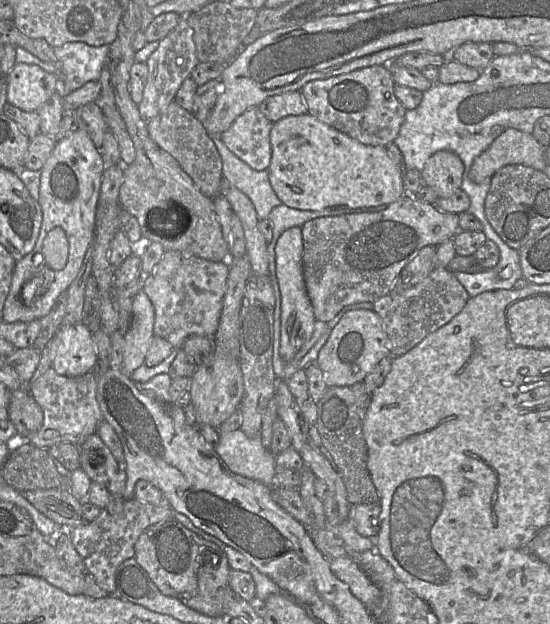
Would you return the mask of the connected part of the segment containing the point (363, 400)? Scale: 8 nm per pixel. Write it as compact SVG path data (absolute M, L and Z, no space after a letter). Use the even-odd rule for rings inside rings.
M362 382L350 386L328 387L318 401L316 426L323 446L331 454L345 484L347 499L351 504L379 503L379 496L367 468L367 445L363 423L371 402Z

